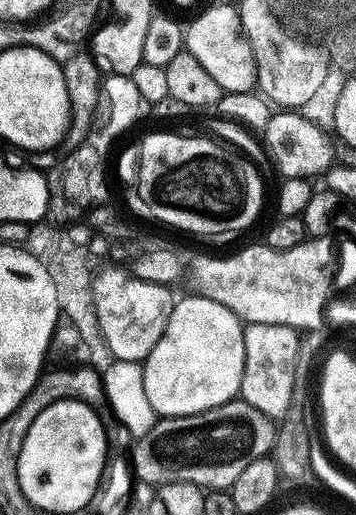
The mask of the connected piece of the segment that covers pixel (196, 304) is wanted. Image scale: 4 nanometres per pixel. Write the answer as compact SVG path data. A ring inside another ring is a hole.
M190 296L182 302L172 303L161 332L151 352L143 359L142 378L146 402L157 416L174 418L206 410L207 378L214 368L212 356L216 354L221 334L213 323L213 301Z

